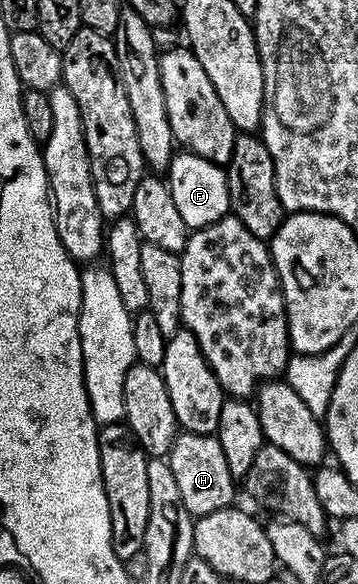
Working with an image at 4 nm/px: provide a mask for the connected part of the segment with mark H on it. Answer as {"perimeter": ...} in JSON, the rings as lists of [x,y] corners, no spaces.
{"perimeter":[[[179,433],[170,449],[168,461],[172,468],[172,476],[176,476],[176,484],[180,488],[180,500],[192,516],[222,510],[235,501],[233,498],[236,479],[228,472],[224,448],[220,448],[215,435]]]}

